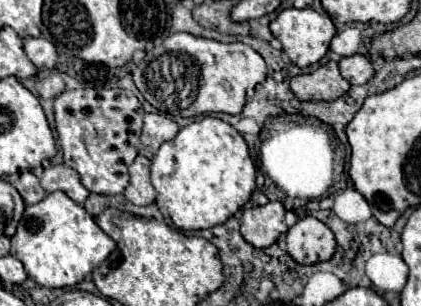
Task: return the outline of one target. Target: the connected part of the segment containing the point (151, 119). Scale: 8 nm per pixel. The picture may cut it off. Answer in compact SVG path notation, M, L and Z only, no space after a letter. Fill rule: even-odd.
M145 114L139 154L147 156L147 158L153 158L155 152L159 150L159 146L167 140L173 140L177 132L179 132L179 126L169 116Z

